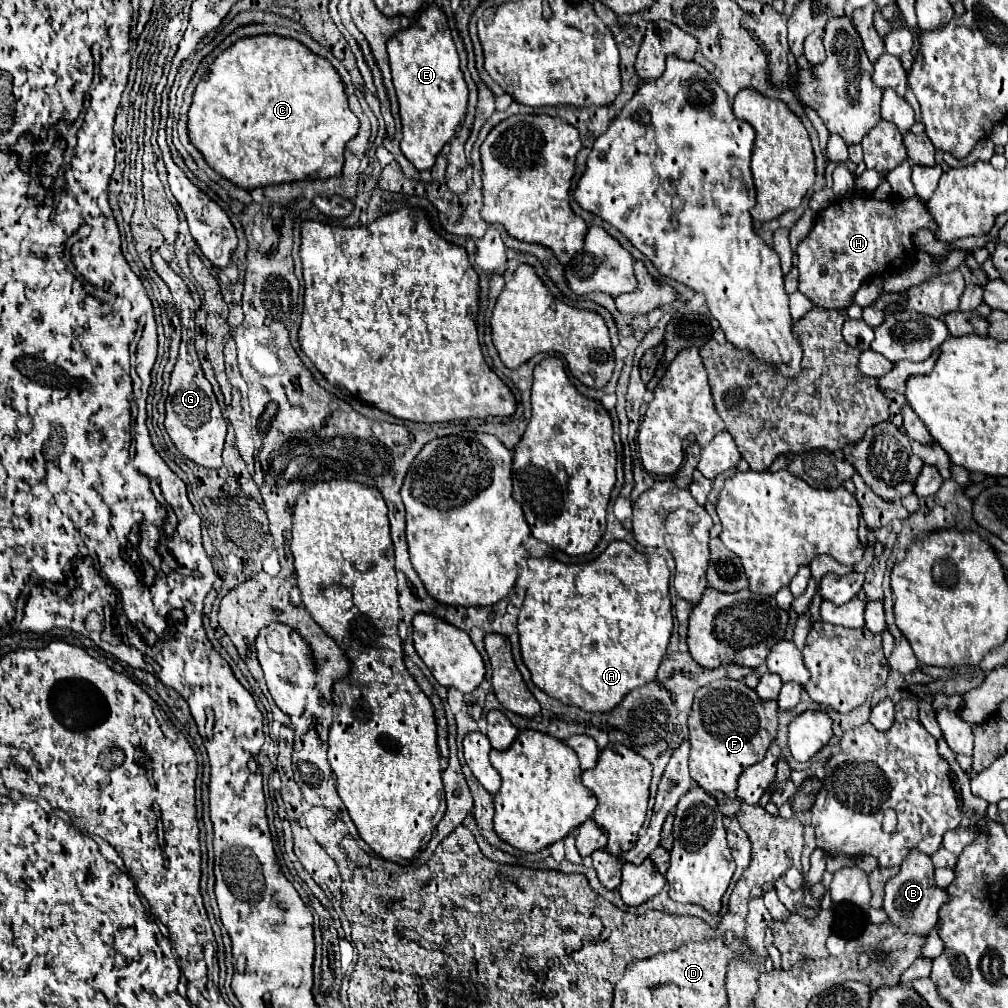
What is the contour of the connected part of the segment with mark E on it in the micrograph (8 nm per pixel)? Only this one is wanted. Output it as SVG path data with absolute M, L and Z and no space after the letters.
M437 4L425 6L407 30L399 30L387 40L387 52L403 122L401 152L417 170L429 170L467 110L467 84L443 10Z

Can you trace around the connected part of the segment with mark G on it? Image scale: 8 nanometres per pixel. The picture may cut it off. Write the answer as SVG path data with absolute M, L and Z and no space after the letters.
M157 252L151 254L151 262L153 262L155 272L161 276L161 280L169 286L169 290L173 294L173 302L175 302L175 308L179 312L181 330L183 330L181 332L179 356L177 356L177 364L171 372L169 396L167 396L167 402L165 402L165 428L167 428L169 438L177 446L177 450L181 454L185 454L189 460L193 460L195 464L199 464L203 468L219 468L223 464L221 462L221 452L223 452L223 442L225 442L225 434L227 434L227 424L225 424L225 418L221 416L221 408L215 400L211 384L203 376L201 364L197 360L195 322L193 322L195 304L193 304L191 292L189 292L187 284L183 282L183 278L177 276Z

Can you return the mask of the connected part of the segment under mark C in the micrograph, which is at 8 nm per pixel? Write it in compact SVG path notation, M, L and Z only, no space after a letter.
M261 34L261 36L249 36L249 38L237 40L231 48L227 48L225 52L221 52L213 60L213 64L209 66L209 74L197 84L197 88L193 92L193 104L189 108L187 130L189 130L191 144L203 154L203 158L211 164L211 168L215 168L215 172L219 172L221 176L225 176L227 180L231 180L233 184L237 184L241 188L253 190L253 188L261 188L261 186L269 186L269 184L281 184L281 182L341 176L343 150L345 150L345 144L357 134L359 120L349 110L347 94L345 94L345 84L341 82L341 76L337 74L337 70L331 66L329 60L313 54L307 46L303 46L301 42L297 42L293 38L283 38L283 36L275 36L275 34L269 34L269 36Z

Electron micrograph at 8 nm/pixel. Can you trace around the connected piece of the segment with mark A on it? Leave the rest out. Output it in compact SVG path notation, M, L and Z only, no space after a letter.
M611 542L595 560L585 564L563 564L559 560L543 558L541 564L535 566L523 606L517 616L517 630L519 630L519 642L521 642L521 656L525 666L531 672L533 684L543 690L545 694L557 698L563 704L573 704L587 712L607 712L613 710L627 692L651 682L655 678L655 672L665 656L665 648L669 644L669 636L673 630L673 614L671 614L671 600L669 600L669 566L661 554L639 554L635 552L627 542Z

